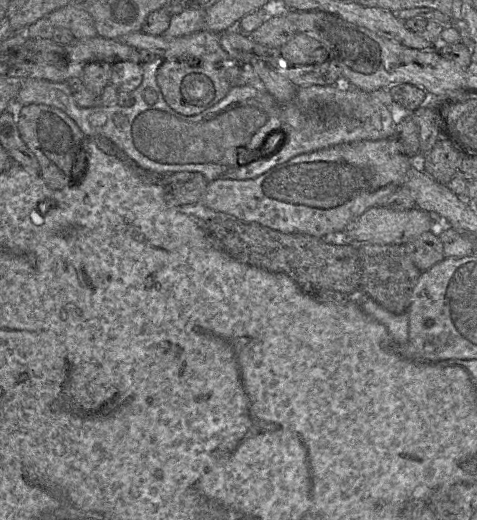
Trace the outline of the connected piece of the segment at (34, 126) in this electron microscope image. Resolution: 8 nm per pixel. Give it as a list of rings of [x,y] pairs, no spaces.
[[[44,104],[23,105],[16,123],[21,138],[38,160],[40,176],[50,188],[67,187],[75,173],[78,173],[75,181],[82,178],[87,168],[87,157],[81,158],[80,152],[85,135],[65,112]]]

